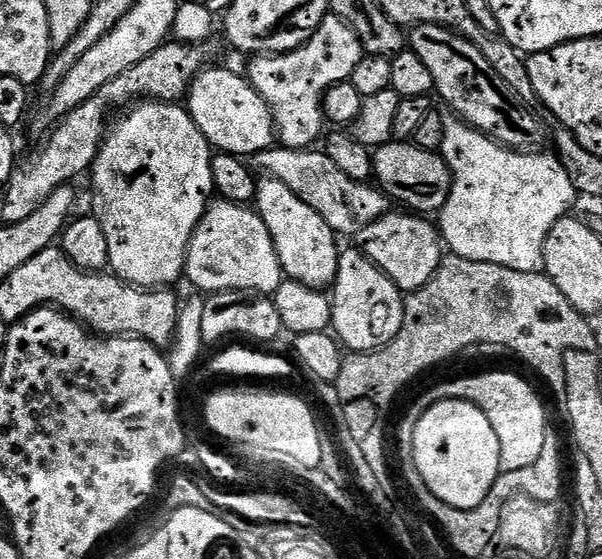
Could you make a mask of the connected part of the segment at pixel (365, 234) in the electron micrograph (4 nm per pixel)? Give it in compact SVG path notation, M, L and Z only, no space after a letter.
M390 210L376 222L364 226L356 237L360 251L404 294L423 288L444 259L444 241L439 229L426 220L429 219L418 214Z

